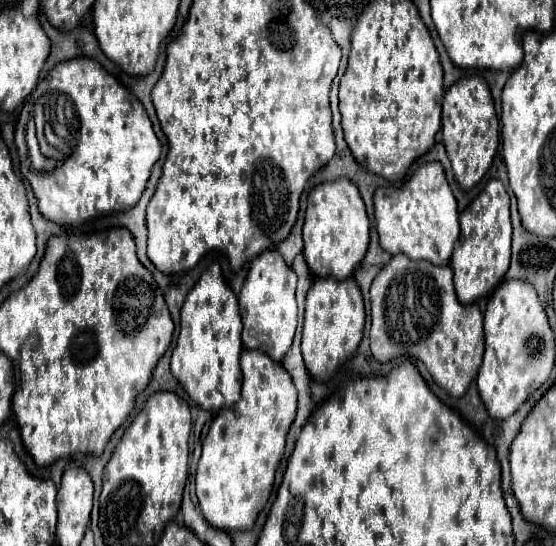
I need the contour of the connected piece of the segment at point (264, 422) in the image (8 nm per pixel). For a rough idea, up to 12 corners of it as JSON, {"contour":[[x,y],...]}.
{"contour":[[242,350],[242,398],[202,444],[196,496],[252,528],[296,416],[286,368]]}

